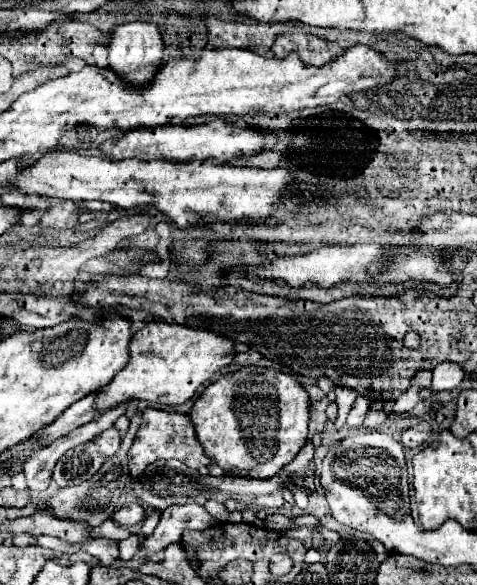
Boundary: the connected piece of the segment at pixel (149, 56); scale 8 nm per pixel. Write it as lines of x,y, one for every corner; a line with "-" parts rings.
136,20
122,26
114,26
110,34
108,62
110,62
110,68
116,70
126,82
132,82
138,86
150,82
154,72
158,70
158,62
162,62
162,52
164,52
164,42
160,36
160,28
152,22

